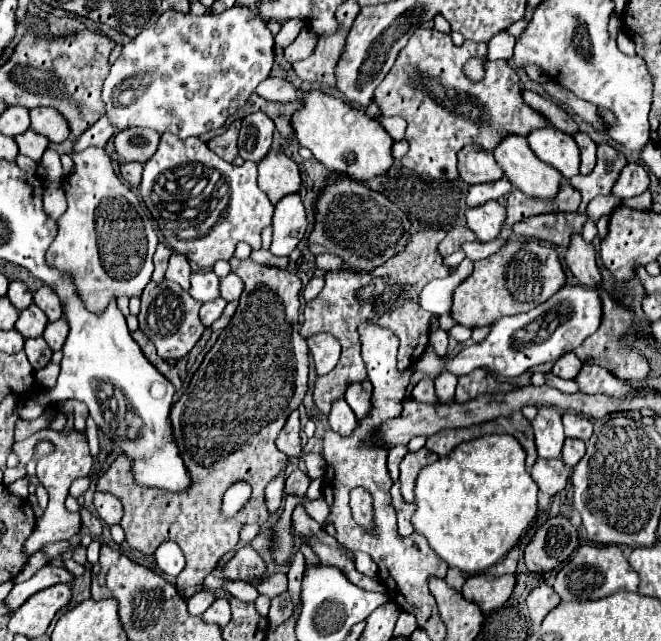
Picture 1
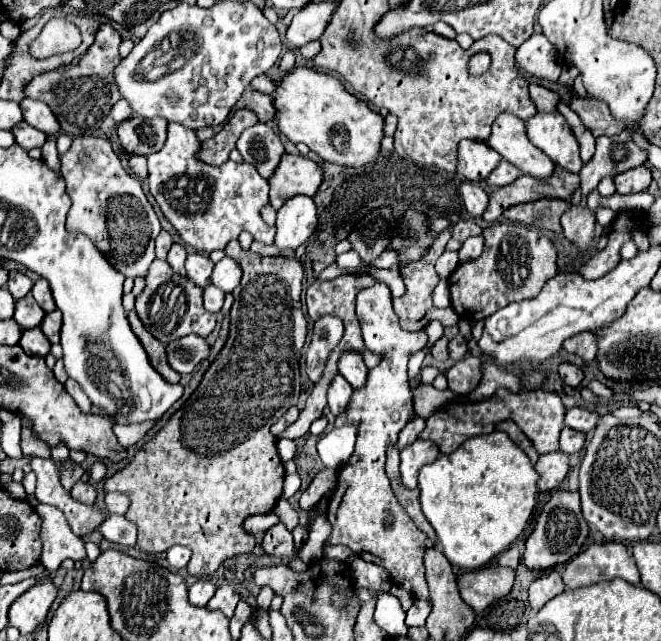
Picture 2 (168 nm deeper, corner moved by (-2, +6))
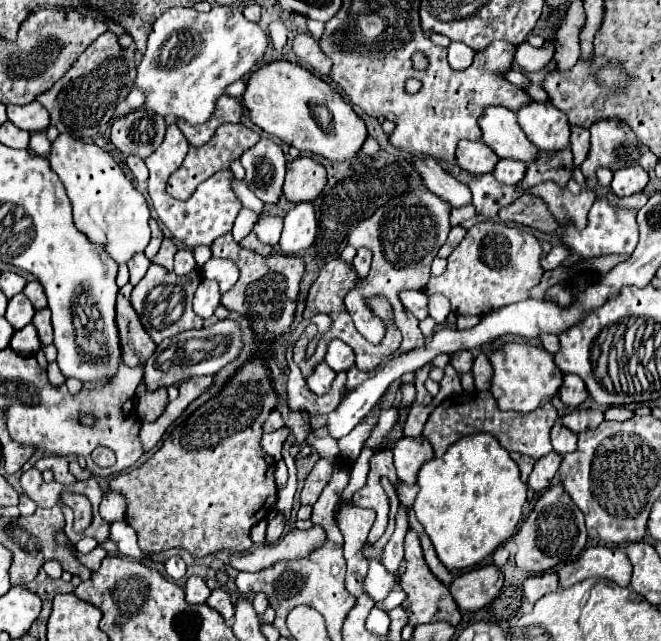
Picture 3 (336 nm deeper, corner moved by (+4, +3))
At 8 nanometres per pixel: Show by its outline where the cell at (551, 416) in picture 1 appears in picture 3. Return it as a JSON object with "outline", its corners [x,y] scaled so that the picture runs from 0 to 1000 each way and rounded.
{"outline":[[[741,610],[696,613],[696,616],[684,616],[678,622],[672,622],[651,644],[638,679],[651,688],[660,713],[669,713],[675,707],[675,700],[687,688],[693,688],[696,682],[717,679],[717,676],[729,672],[729,676],[744,676],[747,682],[753,682],[759,697],[769,704],[784,704],[790,710],[802,710],[808,716],[817,716],[835,704],[832,669],[841,660],[841,654],[844,654],[844,641],[838,638],[838,632],[832,626],[817,632],[811,641],[802,641],[802,644],[781,644],[781,641],[762,644],[753,635],[753,629]]]}

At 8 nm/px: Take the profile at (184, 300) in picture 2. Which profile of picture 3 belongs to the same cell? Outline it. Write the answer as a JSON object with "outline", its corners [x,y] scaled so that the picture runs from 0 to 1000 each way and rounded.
{"outline":[[[233,410],[224,417],[215,438],[200,451],[197,473],[200,473],[200,479],[209,488],[221,520],[230,526],[233,535],[242,535],[251,526],[263,526],[275,516],[303,513],[309,507],[309,498],[300,495],[290,482],[290,460],[297,454],[300,441],[303,441],[300,423],[281,429],[281,432],[269,432],[260,423],[251,423],[248,417],[239,417]]]}

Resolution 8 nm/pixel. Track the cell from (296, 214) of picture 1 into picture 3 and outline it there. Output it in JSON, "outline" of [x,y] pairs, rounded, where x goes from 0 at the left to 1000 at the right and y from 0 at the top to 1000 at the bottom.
{"outline":[[[472,317],[445,320],[430,339],[424,388],[436,398],[457,398],[478,373],[478,335]]]}

